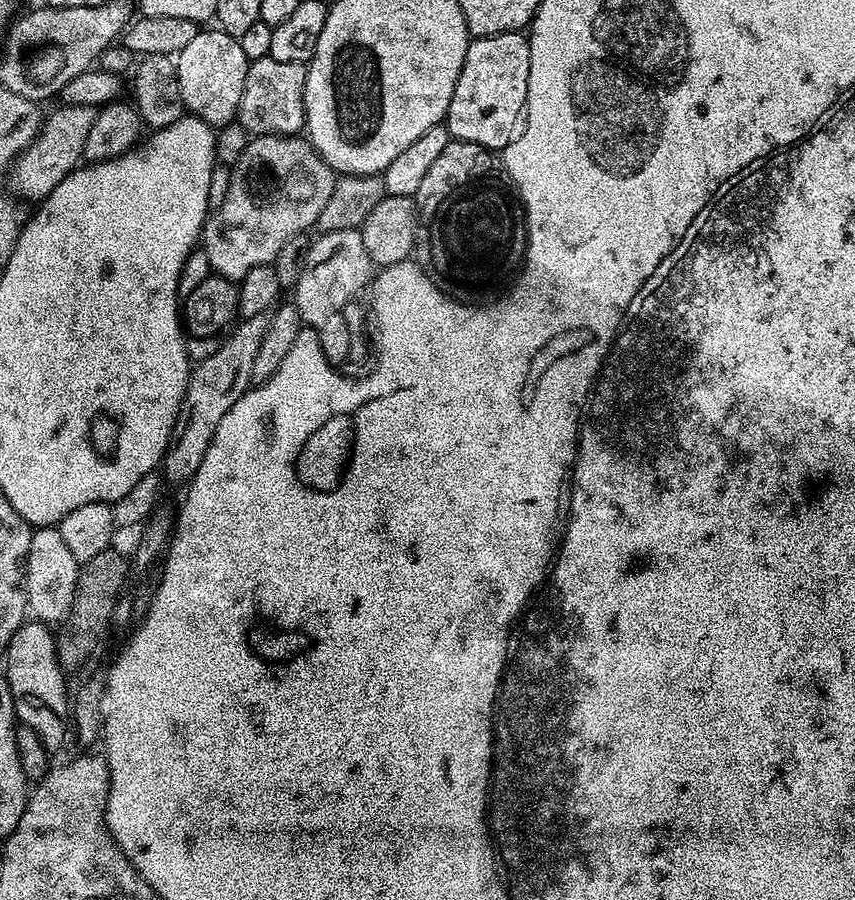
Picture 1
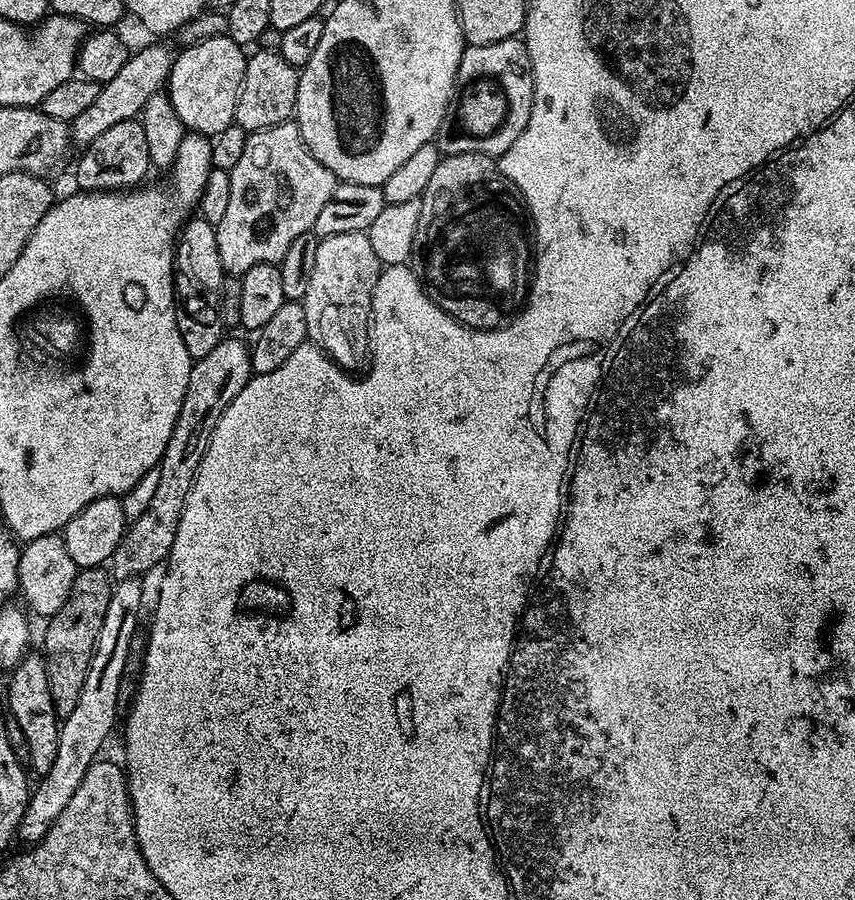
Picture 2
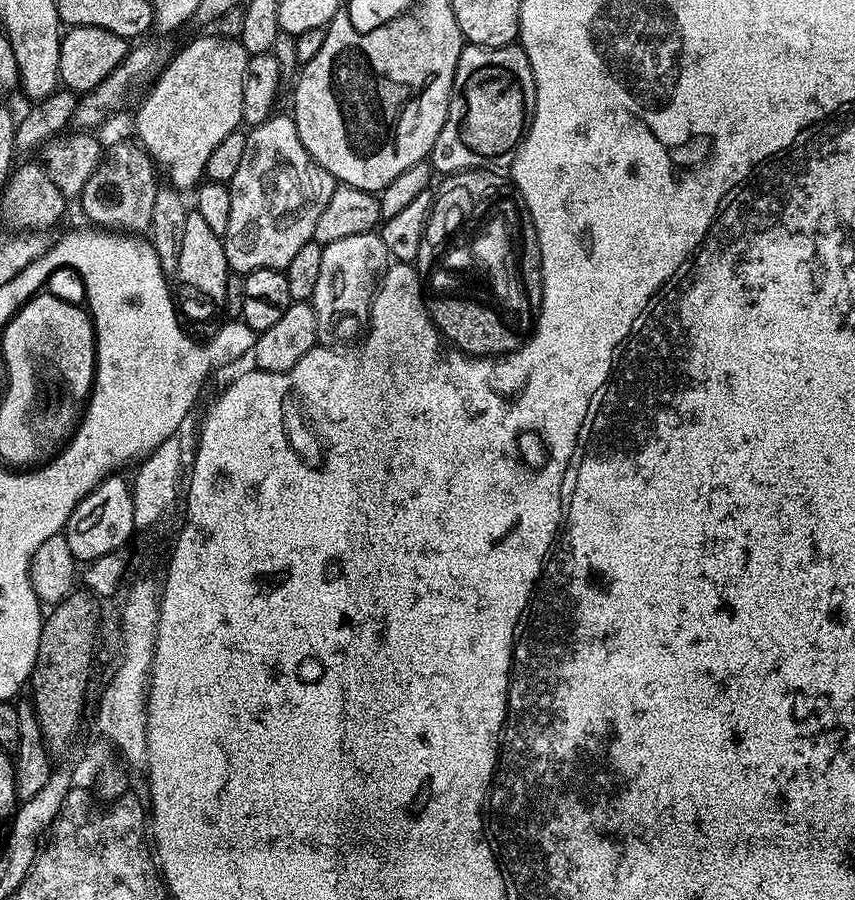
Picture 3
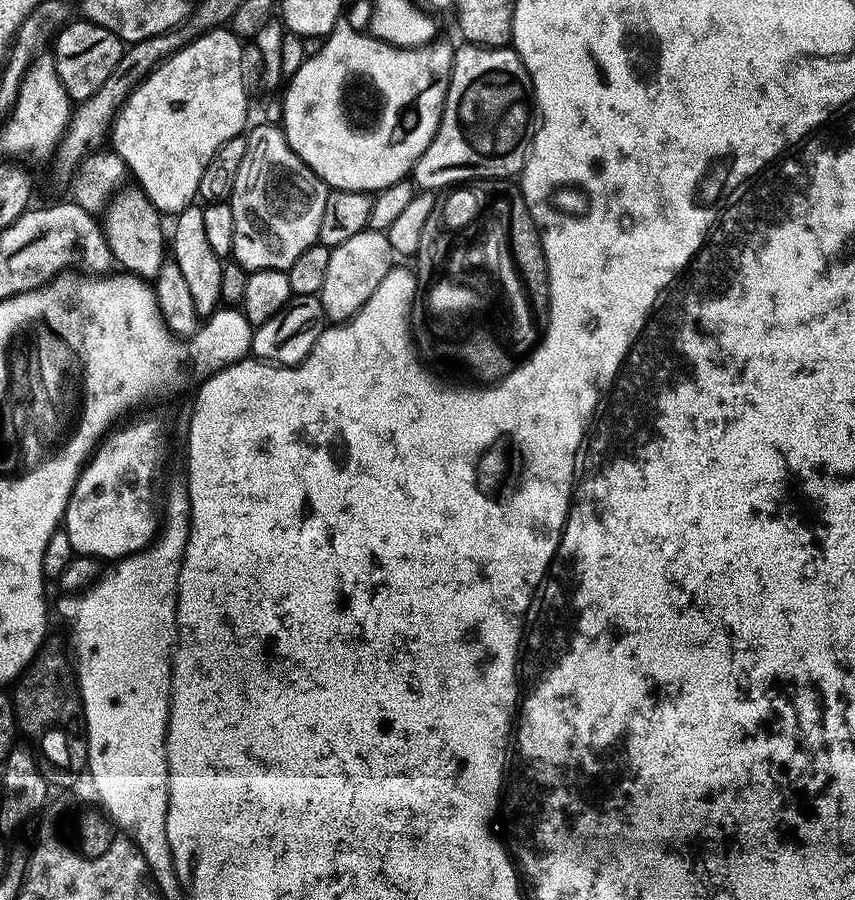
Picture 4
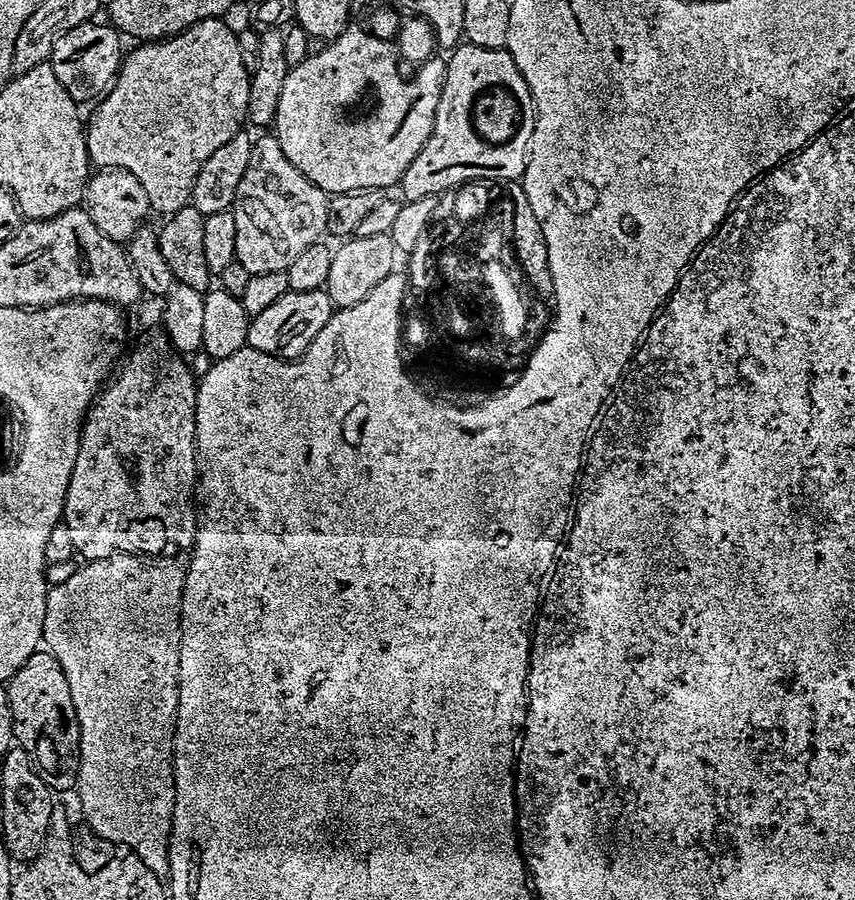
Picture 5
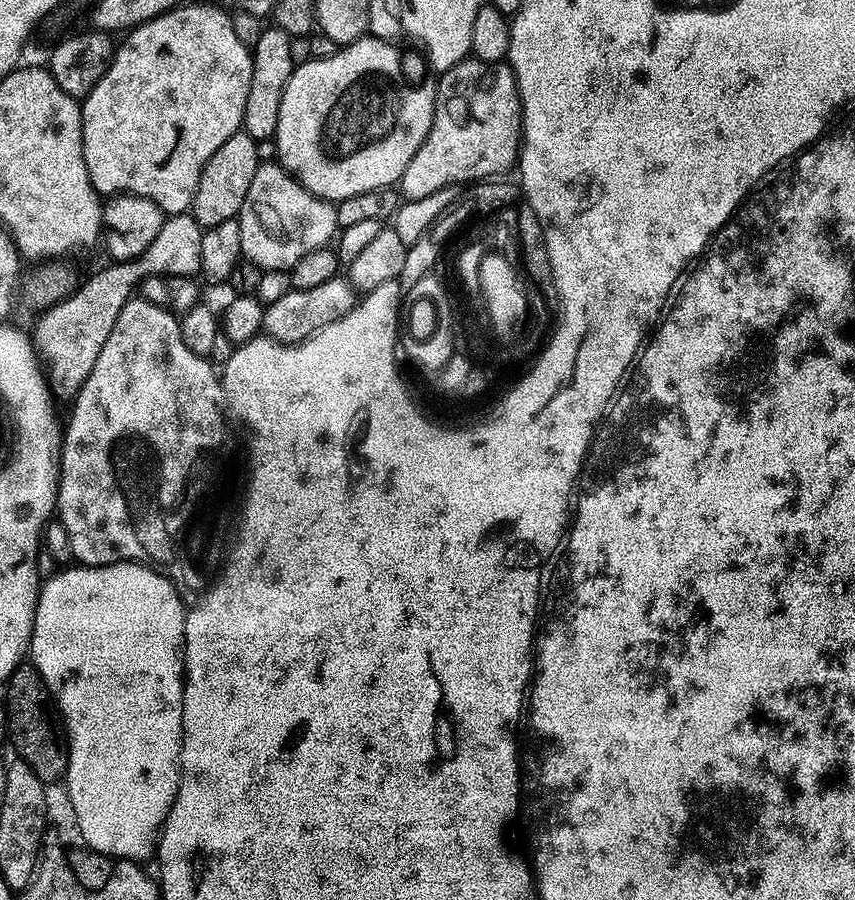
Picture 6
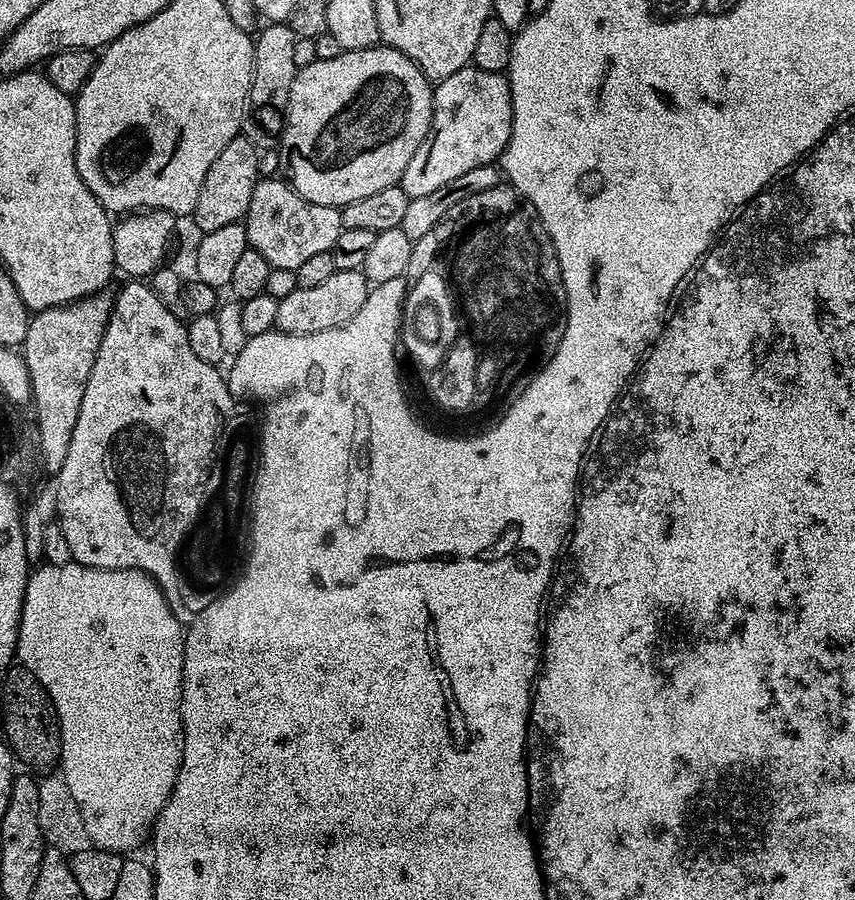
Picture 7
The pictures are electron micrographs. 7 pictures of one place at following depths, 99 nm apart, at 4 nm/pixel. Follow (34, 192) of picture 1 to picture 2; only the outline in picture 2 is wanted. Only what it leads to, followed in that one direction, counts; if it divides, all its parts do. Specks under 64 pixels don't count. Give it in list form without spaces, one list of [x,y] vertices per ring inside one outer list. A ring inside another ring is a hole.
[[[148,44],[137,52],[135,49],[129,55],[126,66],[122,66],[122,70],[118,70],[118,74],[114,74],[110,82],[100,85],[98,98],[94,98],[89,109],[81,112],[78,118],[72,121],[70,134],[73,143],[87,146],[103,131],[110,130],[115,123],[135,119],[142,112],[147,99],[167,85],[168,75],[172,73],[173,59],[174,52],[164,44]]]

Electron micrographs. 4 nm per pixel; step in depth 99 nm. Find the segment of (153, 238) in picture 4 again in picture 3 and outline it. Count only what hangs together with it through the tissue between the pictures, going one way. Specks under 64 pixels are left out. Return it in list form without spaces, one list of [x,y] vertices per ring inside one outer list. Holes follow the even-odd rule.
[[[124,140],[121,144],[114,145],[109,152],[107,149],[103,153],[100,165],[94,170],[94,174],[90,174],[90,182],[86,182],[78,198],[78,204],[97,228],[123,230],[128,234],[144,234],[151,229],[152,215],[158,210],[157,169],[152,158],[139,143],[129,140]]]

